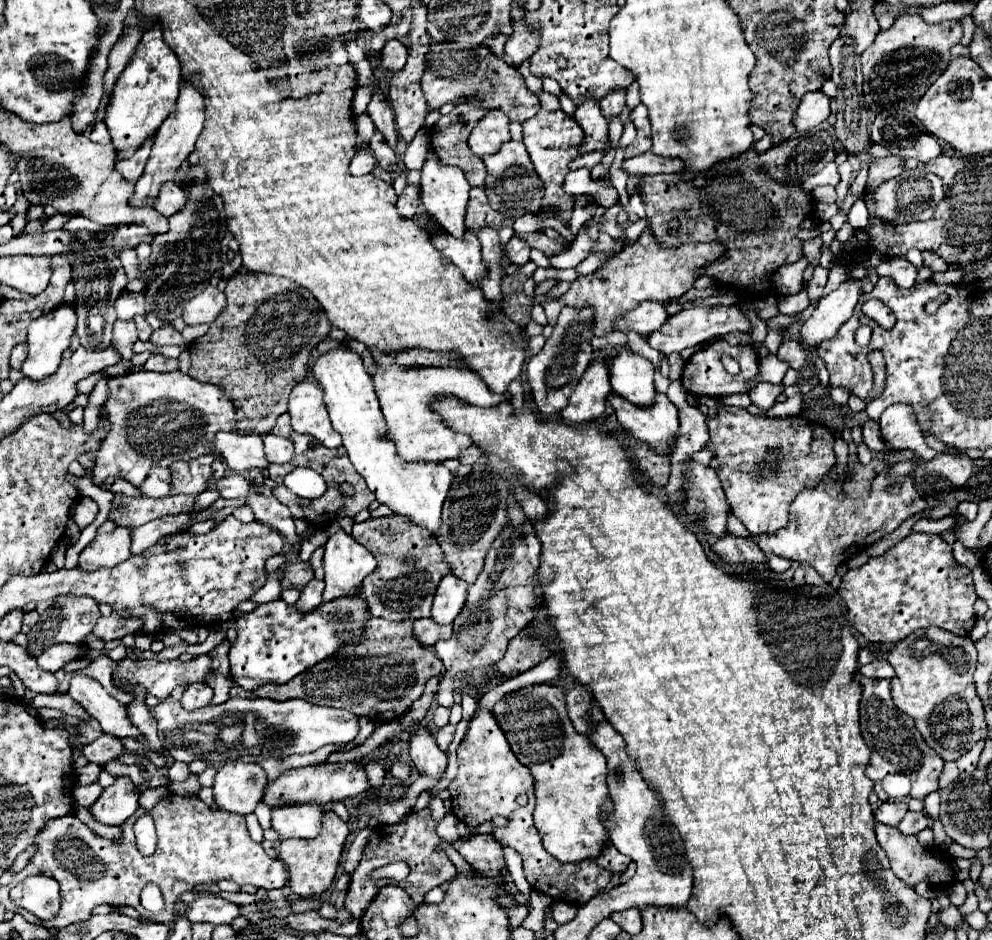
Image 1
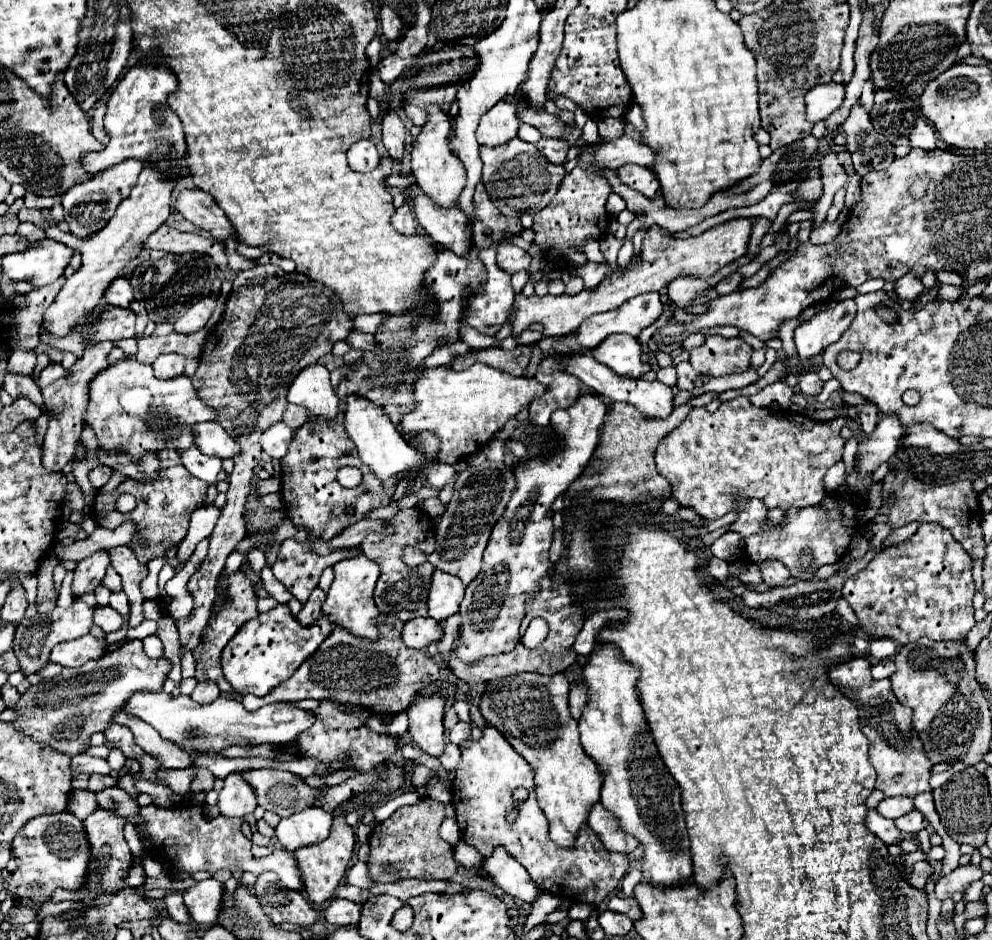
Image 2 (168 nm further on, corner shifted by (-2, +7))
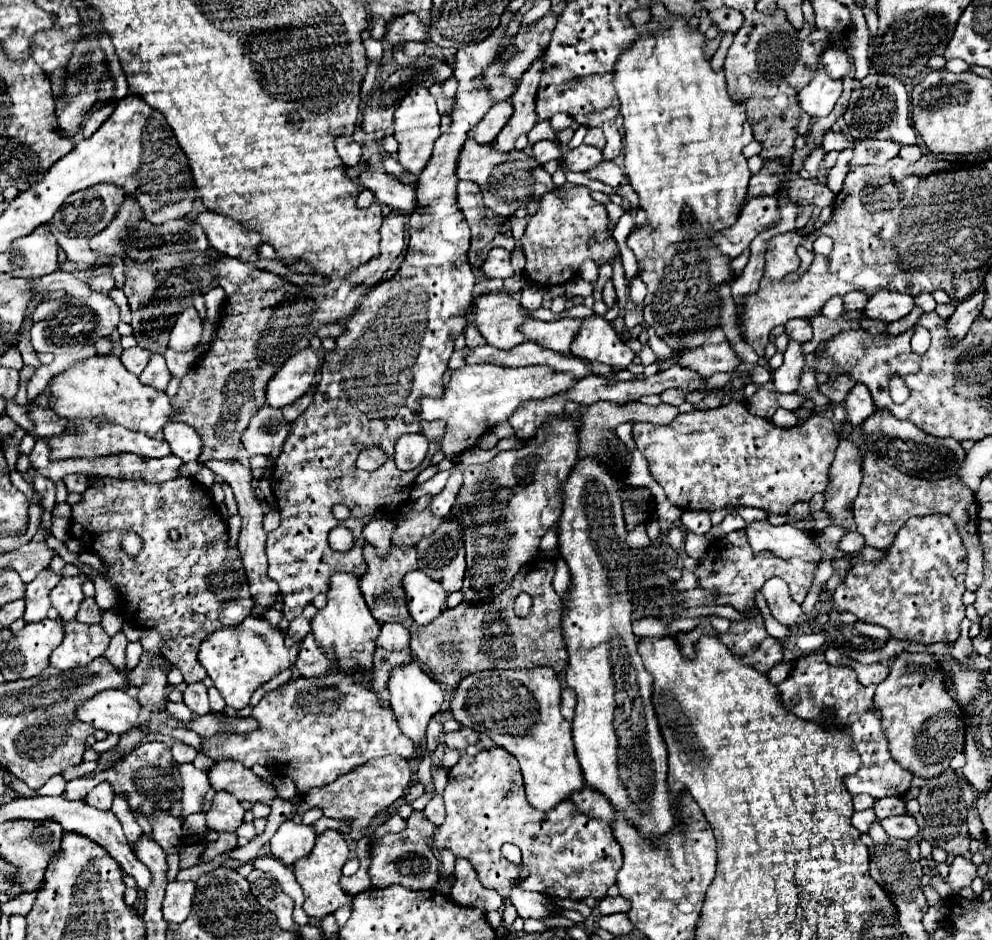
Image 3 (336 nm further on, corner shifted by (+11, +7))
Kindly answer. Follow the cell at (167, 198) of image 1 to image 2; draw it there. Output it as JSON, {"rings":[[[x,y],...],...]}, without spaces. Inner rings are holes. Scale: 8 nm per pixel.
{"rings":[[[183,189],[183,193],[179,193],[175,199],[175,209],[195,227],[209,231],[217,239],[227,239],[229,235],[235,235],[221,207],[213,201],[209,193],[201,189]]]}

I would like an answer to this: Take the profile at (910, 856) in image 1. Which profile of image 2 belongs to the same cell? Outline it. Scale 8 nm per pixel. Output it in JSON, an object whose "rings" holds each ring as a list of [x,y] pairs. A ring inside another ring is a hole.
{"rings":[[[869,809],[869,811],[867,811],[867,819],[865,819],[865,823],[867,823],[869,831],[875,833],[875,835],[877,835],[883,843],[887,843],[887,845],[895,845],[897,839],[903,839],[903,841],[915,841],[913,835],[899,831],[899,829],[895,827],[893,821],[881,817],[875,809]]]}

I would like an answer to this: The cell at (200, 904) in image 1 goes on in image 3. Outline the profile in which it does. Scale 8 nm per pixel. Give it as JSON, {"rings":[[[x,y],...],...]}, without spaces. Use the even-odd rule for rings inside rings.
{"rings":[[[172,881],[166,887],[166,897],[162,901],[162,913],[168,923],[182,923],[192,911],[192,897],[196,885],[184,881]]]}

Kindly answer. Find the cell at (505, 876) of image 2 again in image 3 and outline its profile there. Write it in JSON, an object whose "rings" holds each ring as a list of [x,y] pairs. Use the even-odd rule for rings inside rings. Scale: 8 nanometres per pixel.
{"rings":[[[518,885],[512,889],[510,901],[522,919],[546,919],[558,913],[556,909],[552,909],[552,901],[548,895],[524,891]]]}

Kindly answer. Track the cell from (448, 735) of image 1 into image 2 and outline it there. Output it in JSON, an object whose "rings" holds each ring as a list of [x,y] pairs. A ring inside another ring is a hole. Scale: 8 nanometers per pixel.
{"rings":[[[459,721],[457,725],[453,725],[451,731],[447,731],[447,739],[451,743],[463,743],[469,739],[469,735],[471,735],[471,725],[465,721]]]}

